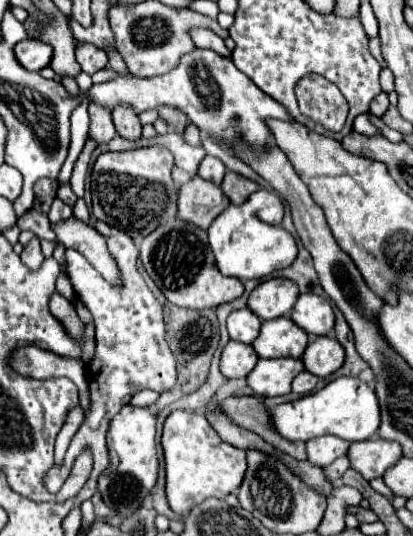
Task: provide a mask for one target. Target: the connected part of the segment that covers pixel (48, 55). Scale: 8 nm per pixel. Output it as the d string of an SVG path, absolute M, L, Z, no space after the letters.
M22 40L20 46L16 48L16 58L18 62L26 68L26 70L32 70L32 72L38 72L42 68L46 68L52 60L52 46L42 42L42 40Z

